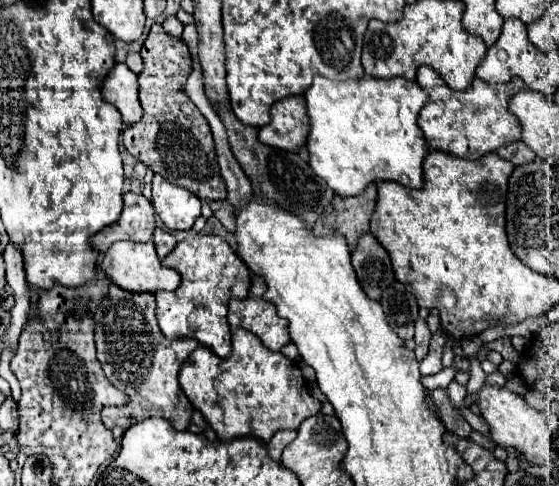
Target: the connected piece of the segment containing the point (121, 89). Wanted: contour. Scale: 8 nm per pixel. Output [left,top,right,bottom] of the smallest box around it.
[102,63,142,125]

